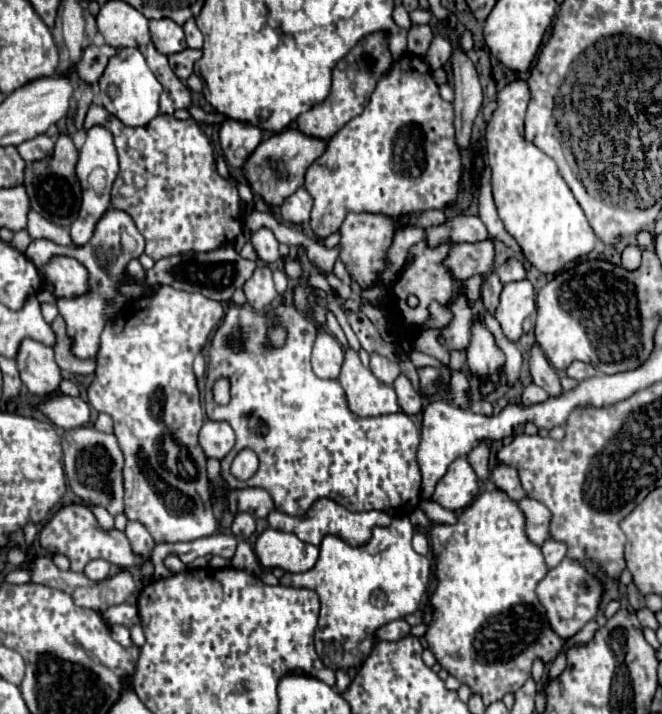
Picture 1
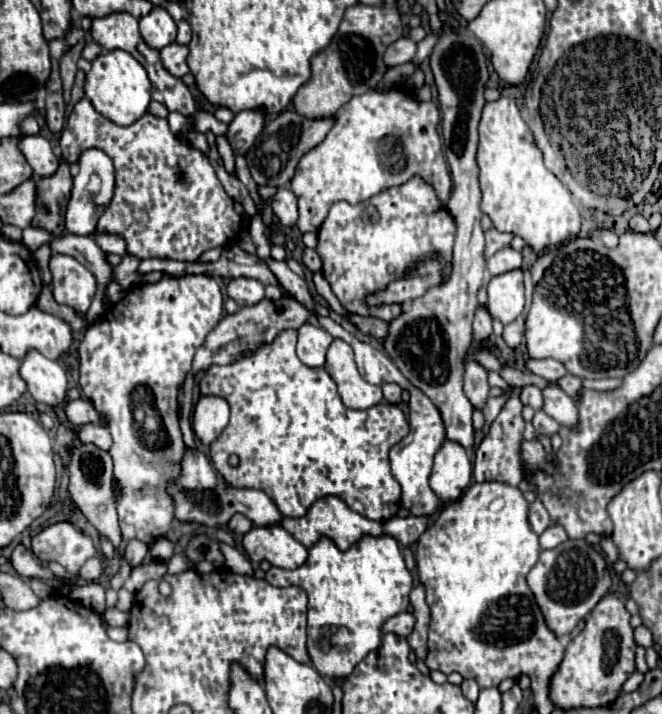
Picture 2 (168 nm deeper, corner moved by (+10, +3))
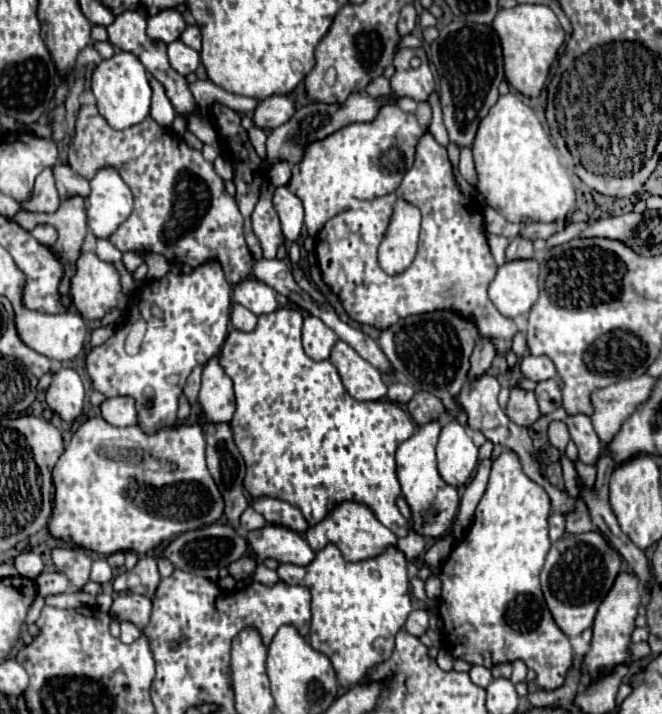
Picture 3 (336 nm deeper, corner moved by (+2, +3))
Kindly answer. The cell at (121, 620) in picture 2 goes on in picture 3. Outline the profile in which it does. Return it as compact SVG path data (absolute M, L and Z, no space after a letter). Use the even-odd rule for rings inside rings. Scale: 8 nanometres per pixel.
M122 623L122 635L120 635L120 639L124 641L124 643L132 643L132 641L136 641L138 637L140 637L140 629L136 627L136 625L132 625L132 623Z

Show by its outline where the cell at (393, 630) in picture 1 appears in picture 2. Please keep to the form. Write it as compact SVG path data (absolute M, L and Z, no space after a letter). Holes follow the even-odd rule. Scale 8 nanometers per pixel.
M398 613L382 625L382 633L396 633L400 637L408 637L412 627L414 627L414 615L412 613Z

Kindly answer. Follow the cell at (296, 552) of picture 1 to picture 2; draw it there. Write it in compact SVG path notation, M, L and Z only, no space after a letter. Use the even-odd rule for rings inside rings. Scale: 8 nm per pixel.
M280 525L252 527L242 545L252 563L268 561L282 569L296 569L308 557L308 549Z

